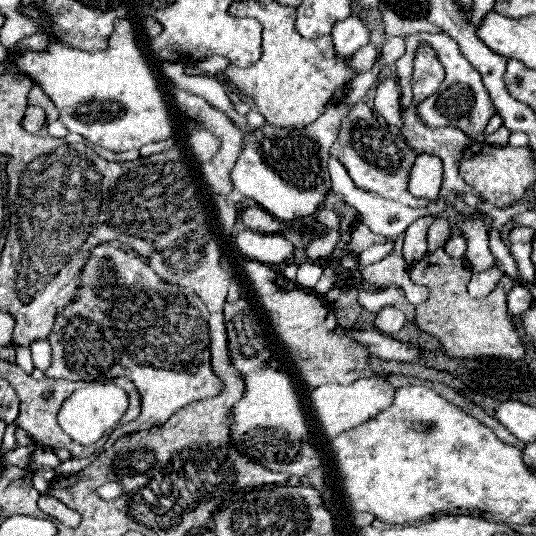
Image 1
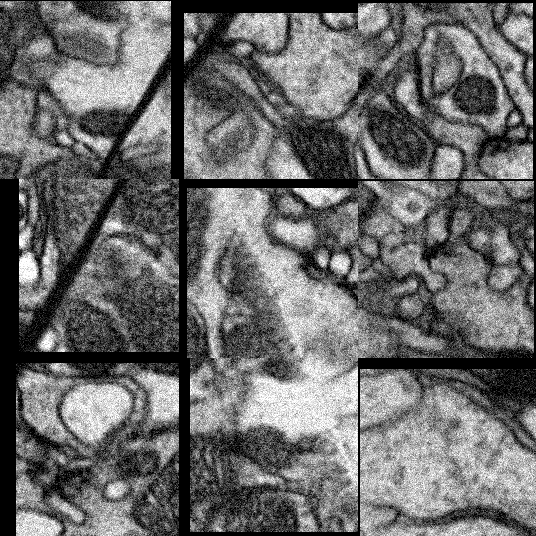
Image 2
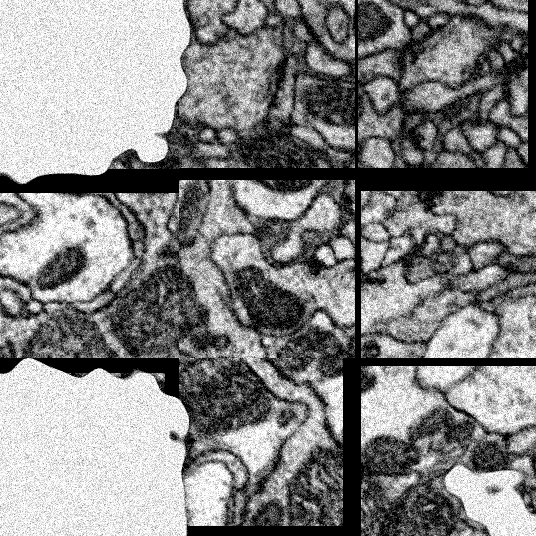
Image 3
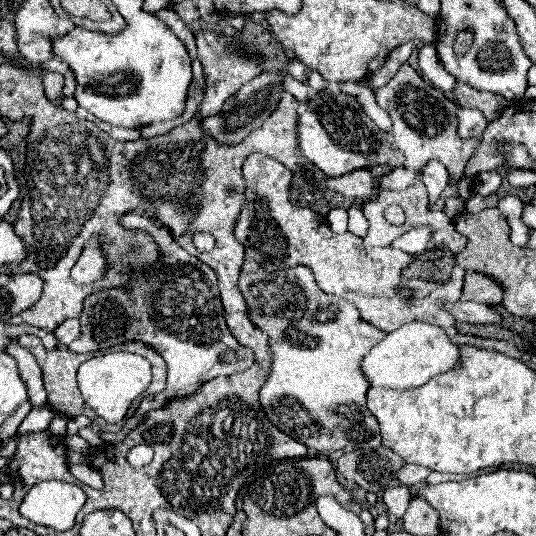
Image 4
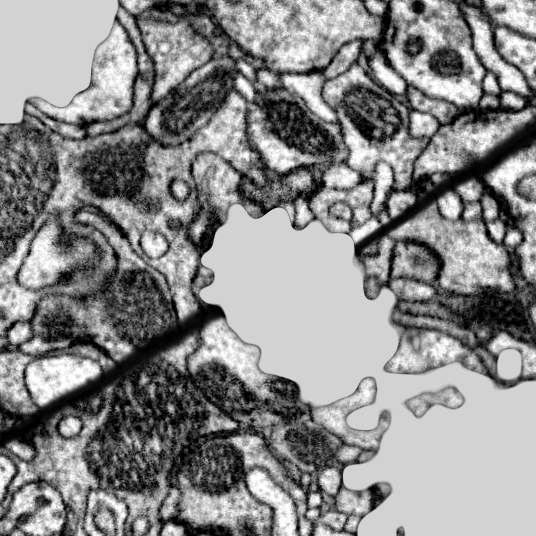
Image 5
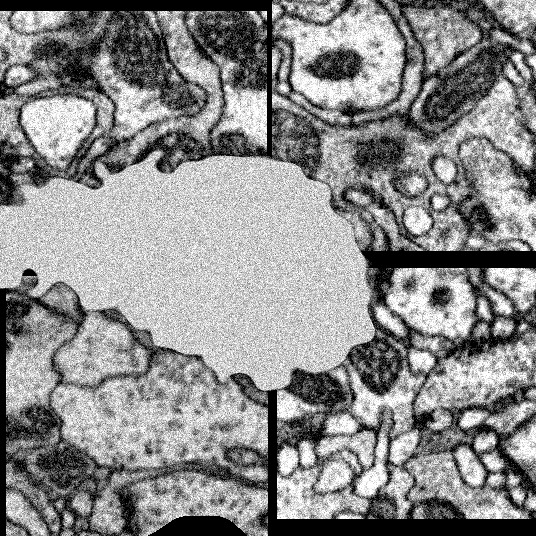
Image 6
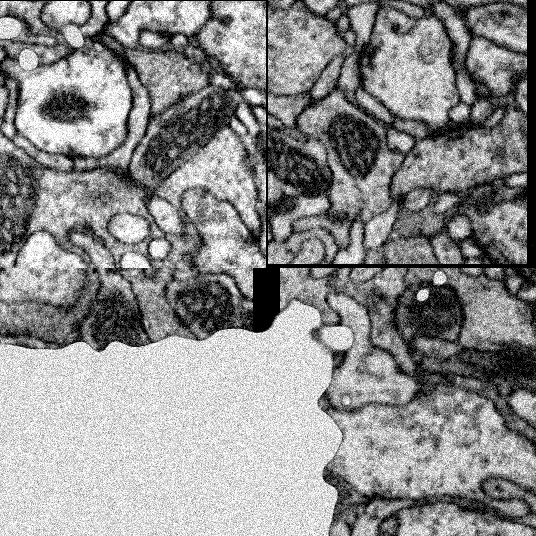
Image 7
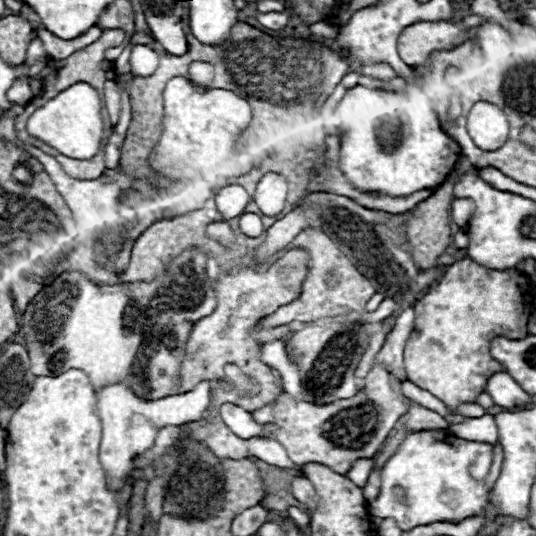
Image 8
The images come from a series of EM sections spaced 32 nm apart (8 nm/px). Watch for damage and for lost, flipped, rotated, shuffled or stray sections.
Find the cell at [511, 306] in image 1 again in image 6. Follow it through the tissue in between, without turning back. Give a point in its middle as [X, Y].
[519, 495]

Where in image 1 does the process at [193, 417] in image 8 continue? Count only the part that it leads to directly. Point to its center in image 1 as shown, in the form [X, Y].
[330, 409]

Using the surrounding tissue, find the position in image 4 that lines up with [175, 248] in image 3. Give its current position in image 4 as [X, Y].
[219, 127]

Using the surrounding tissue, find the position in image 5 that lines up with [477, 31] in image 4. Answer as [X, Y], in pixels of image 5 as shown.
[429, 35]

